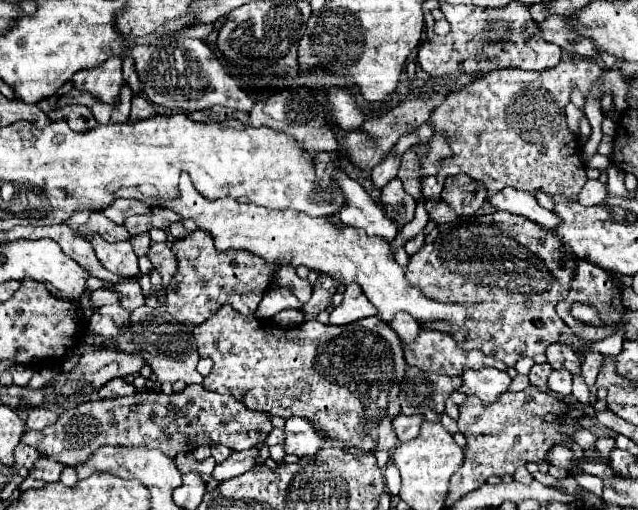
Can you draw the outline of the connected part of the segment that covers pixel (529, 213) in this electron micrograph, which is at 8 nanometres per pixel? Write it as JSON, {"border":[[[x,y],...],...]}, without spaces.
{"border":[[[509,186],[499,190],[495,196],[491,196],[489,204],[497,210],[507,210],[511,214],[519,214],[523,218],[529,218],[547,230],[551,230],[551,226],[555,226],[555,222],[559,222],[559,218],[555,218],[553,212],[541,208],[531,194],[519,192]]]}

